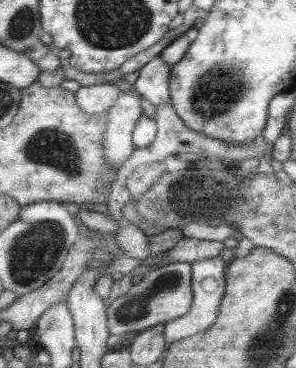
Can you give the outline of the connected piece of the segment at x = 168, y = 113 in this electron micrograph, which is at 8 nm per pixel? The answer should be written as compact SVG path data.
M165 103L157 107L155 122L157 125L157 135L154 142L146 147L136 148L132 152L132 155L118 168L116 179L111 183L106 204L109 212L114 216L114 220L118 222L118 227L120 227L120 219L125 219L125 215L121 209L125 206L126 202L131 200L131 193L128 187L126 187L127 177L130 177L136 170L142 173L148 171L150 165L154 165L156 162L162 162L168 155L176 155L178 159L187 162L195 162L200 159L209 159L210 161L232 159L234 162L248 158L271 160L273 144L264 142L264 139L262 139L263 133L260 133L254 141L244 142L243 144L229 144L224 141L216 141L216 139L208 139L208 137L202 137L200 133L188 129L183 119L180 119L180 116L175 112L170 103Z

